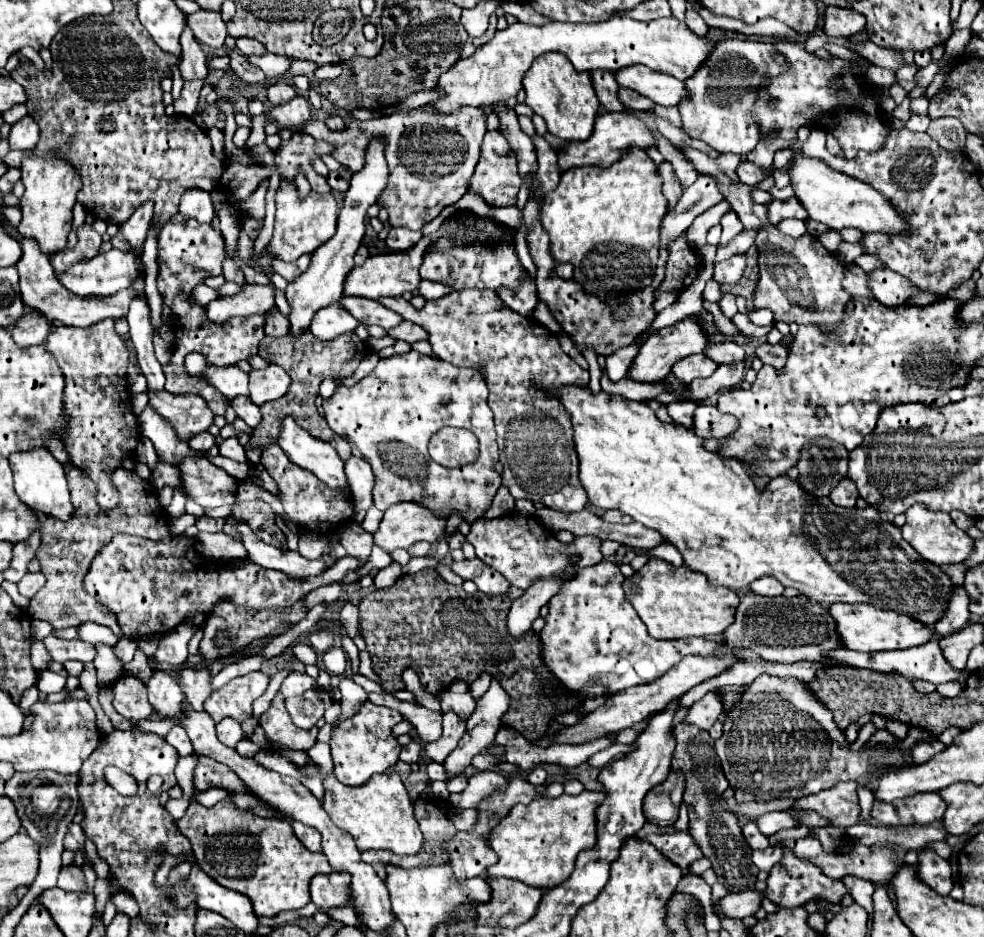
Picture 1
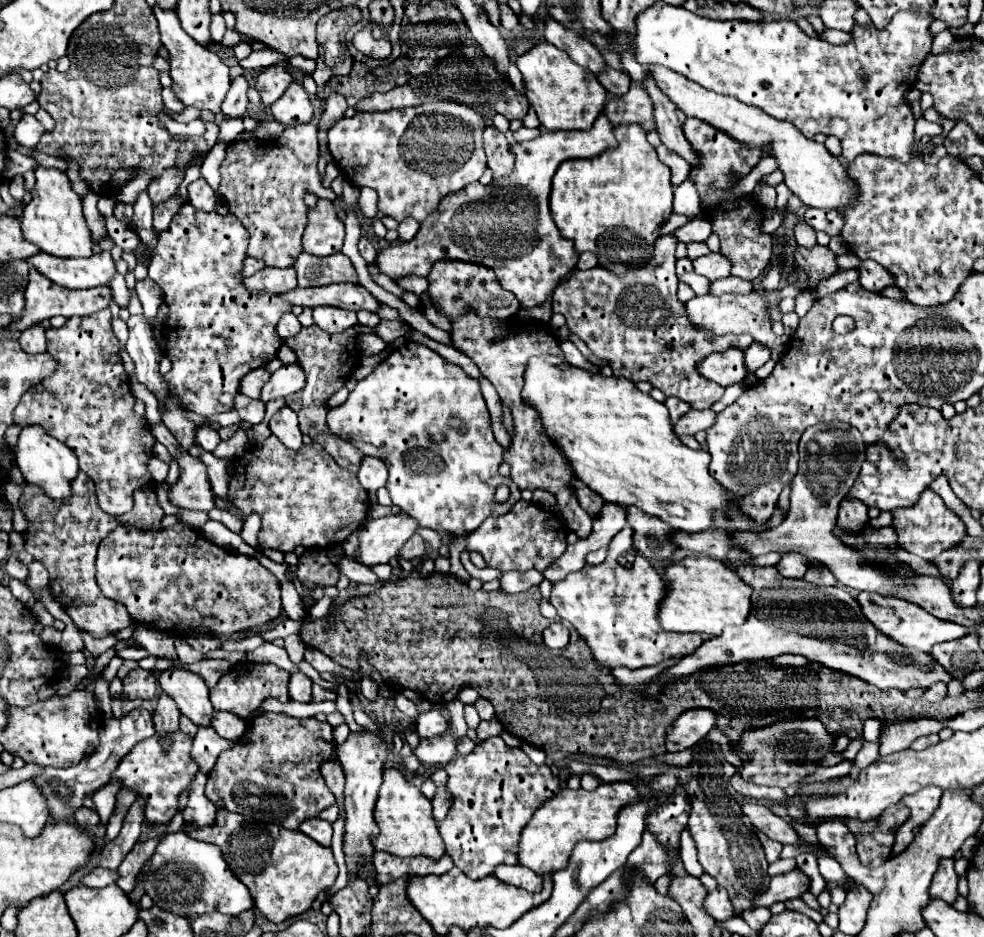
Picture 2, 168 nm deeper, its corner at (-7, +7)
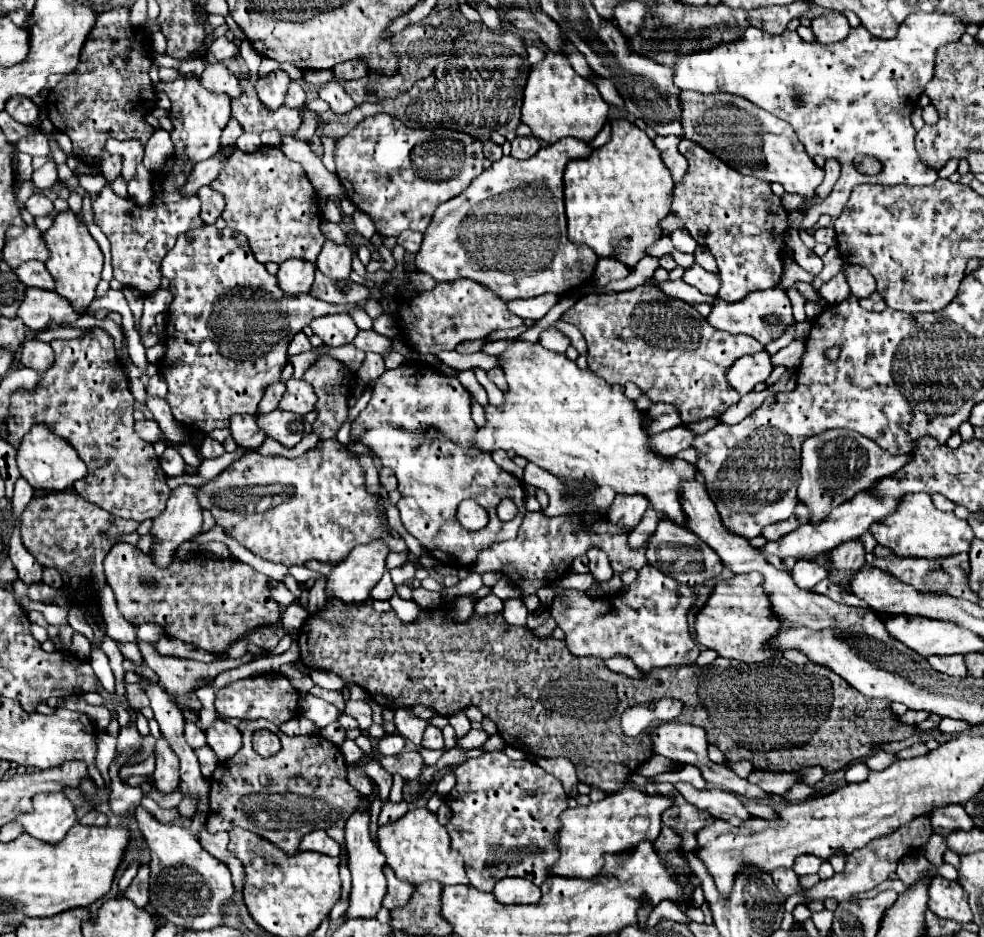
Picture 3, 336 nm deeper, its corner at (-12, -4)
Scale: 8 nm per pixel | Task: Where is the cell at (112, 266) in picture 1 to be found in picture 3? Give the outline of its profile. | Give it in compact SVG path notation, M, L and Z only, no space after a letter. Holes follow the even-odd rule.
M26 261L22 267L16 267L14 273L26 287L40 287L40 289L54 289L54 279L40 261Z

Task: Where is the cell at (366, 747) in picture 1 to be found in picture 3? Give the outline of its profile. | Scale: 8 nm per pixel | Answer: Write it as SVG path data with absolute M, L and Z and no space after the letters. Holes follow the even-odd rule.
M358 809L354 815L350 815L350 819L346 821L346 849L348 849L348 857L350 857L350 873L352 873L352 891L350 891L350 907L346 911L348 919L368 919L368 917L376 917L376 913L382 907L382 899L386 895L386 879L384 879L384 865L386 859L384 855L378 851L378 843L372 841L370 831L368 831L368 823L370 823L370 813L368 809Z

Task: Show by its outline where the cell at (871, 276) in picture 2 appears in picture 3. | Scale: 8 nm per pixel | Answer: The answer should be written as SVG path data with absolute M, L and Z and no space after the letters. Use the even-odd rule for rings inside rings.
M844 265L844 273L846 273L846 281L850 285L850 291L854 297L868 297L870 293L876 291L874 287L874 277L870 275L870 271L866 271L860 265Z

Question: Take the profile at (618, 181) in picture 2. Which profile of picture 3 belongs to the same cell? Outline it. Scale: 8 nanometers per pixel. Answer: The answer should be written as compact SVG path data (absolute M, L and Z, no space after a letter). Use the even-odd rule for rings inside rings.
M626 117L612 119L610 127L612 137L606 145L584 159L570 161L564 171L568 239L592 247L600 257L612 257L634 267L644 257L644 249L662 235L658 223L668 215L674 181L656 145L642 129Z

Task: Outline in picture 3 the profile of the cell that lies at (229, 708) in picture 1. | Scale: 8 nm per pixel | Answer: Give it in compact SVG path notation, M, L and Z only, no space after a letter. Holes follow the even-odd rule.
M266 673L248 679L234 681L216 691L214 707L218 713L234 719L270 719L270 721L290 721L298 715L298 691L282 673Z

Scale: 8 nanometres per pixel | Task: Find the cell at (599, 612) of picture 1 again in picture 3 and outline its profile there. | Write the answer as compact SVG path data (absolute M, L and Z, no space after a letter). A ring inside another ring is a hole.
M642 567L632 587L620 595L612 595L608 599L592 599L588 595L570 595L570 599L554 599L550 609L552 617L558 621L558 627L566 633L566 647L578 657L600 657L608 659L614 655L626 655L634 661L640 671L650 671L654 667L668 665L686 665L694 663L700 655L698 643L690 635L690 627L686 621L688 611L696 603L696 593L684 583L678 583L670 575L664 575L660 569Z

